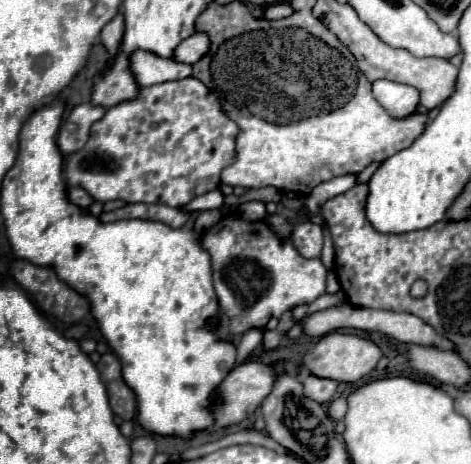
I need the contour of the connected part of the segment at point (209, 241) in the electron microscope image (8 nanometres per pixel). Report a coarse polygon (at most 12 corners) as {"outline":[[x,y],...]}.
{"outline":[[265,220],[201,238],[229,334],[325,292],[327,268]]}

